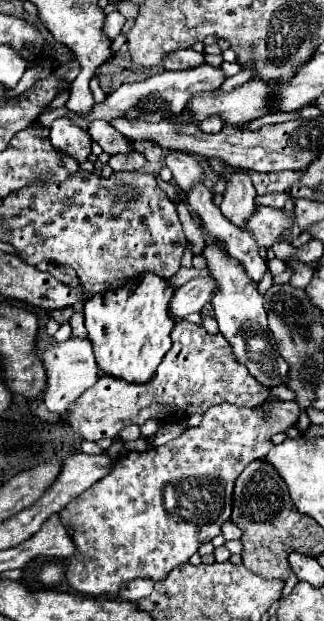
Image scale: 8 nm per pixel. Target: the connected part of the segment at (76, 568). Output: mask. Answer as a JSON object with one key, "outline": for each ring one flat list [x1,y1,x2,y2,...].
{"outline":[[274,395,270,401,254,409,220,403,204,413,204,419,198,427,186,429,168,445,152,447,142,453,128,451,116,457,114,469,102,481,96,481,58,513,62,525,72,527,72,539,76,541,78,549,78,553,68,559,66,567,66,579,70,587,84,595,98,597,116,595,122,585,138,577,148,577,154,583,164,581,166,575,174,567,188,561,202,543,208,543,220,535,222,523,228,521,232,513,232,489,236,477,250,461,266,457,274,447,272,435,294,427,298,415,300,407,296,401,282,401]]}

